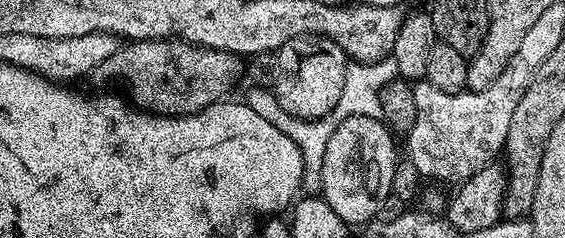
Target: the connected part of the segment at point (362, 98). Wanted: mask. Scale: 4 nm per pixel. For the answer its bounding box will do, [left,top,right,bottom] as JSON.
[245,55,399,193]

